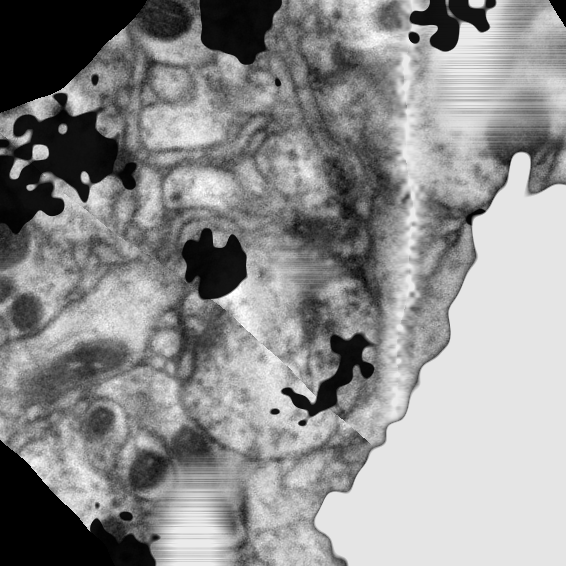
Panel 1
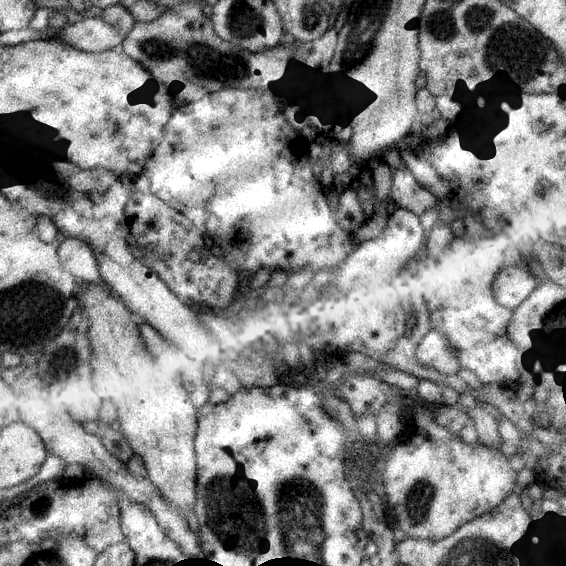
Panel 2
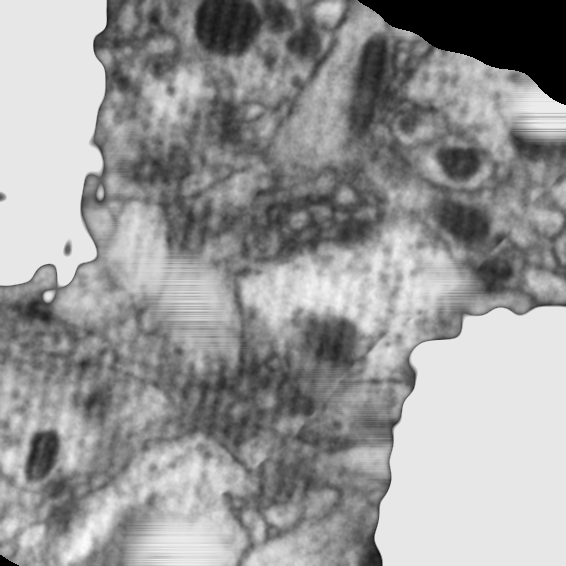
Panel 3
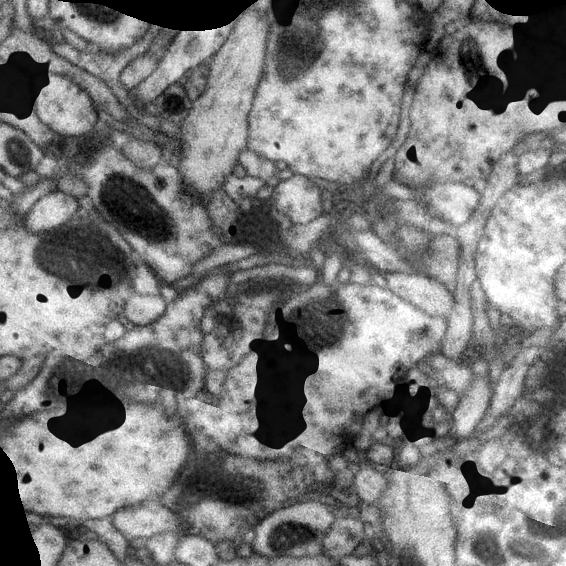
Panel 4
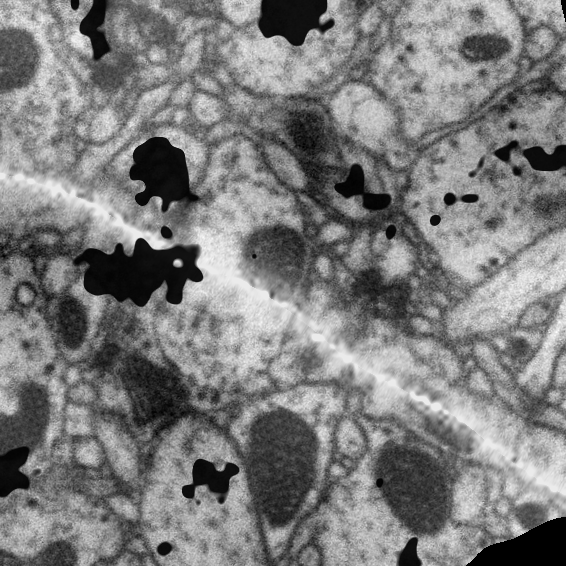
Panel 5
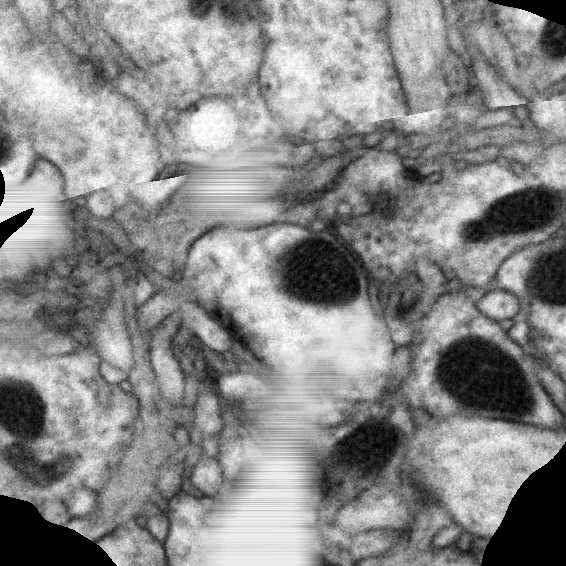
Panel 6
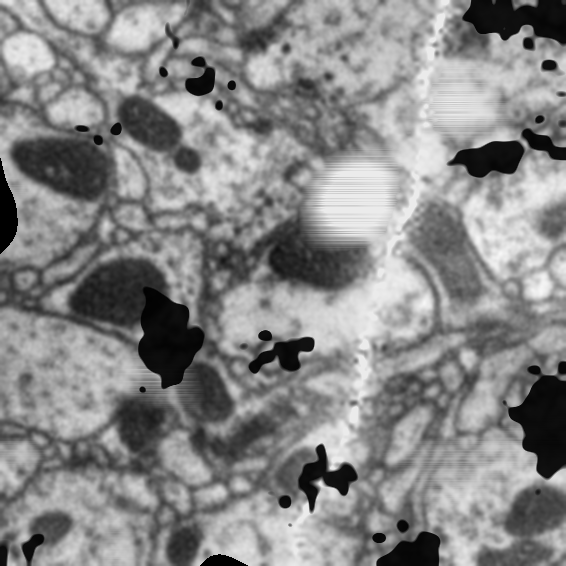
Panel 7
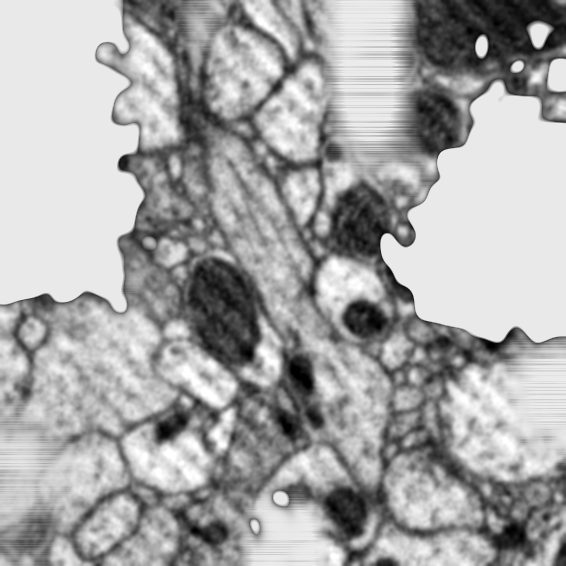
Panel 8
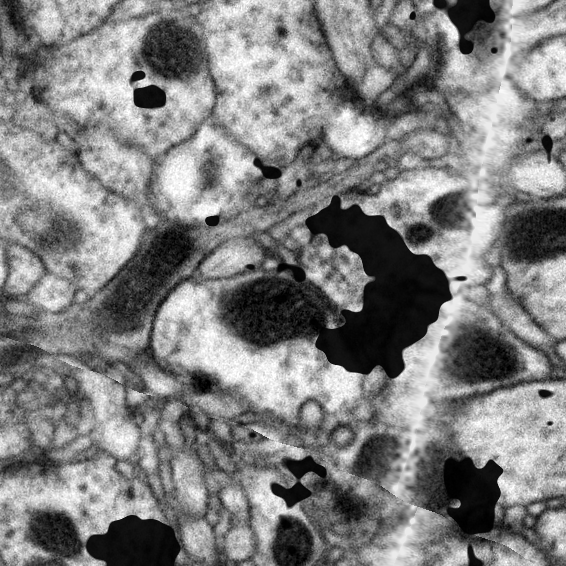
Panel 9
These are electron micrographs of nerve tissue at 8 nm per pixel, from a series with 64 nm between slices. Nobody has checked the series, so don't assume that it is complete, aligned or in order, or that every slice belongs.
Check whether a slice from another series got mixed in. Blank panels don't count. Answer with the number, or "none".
8

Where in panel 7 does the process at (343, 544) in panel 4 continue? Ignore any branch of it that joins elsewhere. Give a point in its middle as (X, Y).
(340, 501)

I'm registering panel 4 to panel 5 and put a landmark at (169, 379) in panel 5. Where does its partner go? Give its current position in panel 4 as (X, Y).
(218, 455)

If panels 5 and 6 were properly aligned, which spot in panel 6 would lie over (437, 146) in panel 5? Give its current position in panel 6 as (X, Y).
(264, 84)

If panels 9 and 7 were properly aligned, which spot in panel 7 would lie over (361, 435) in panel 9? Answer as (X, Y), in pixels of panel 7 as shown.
(220, 365)

